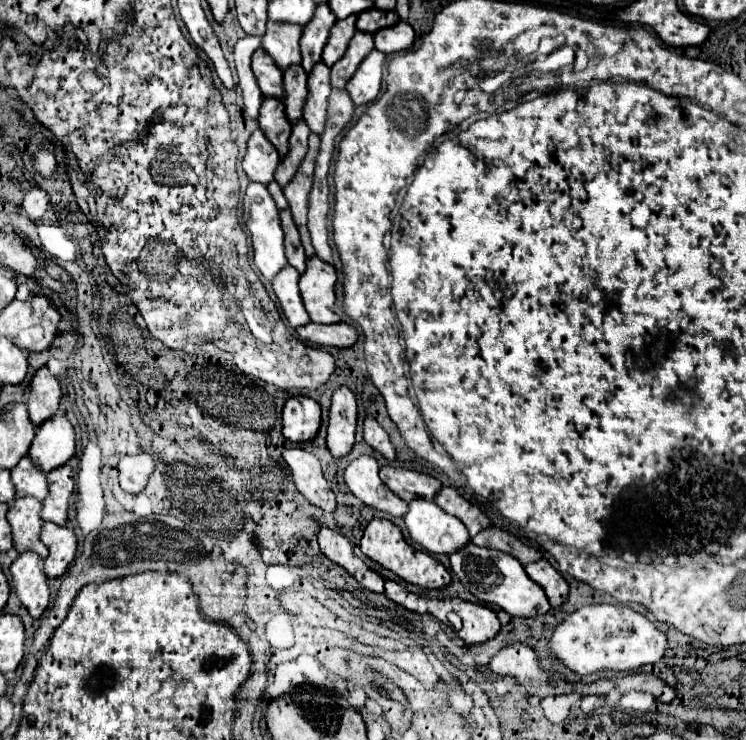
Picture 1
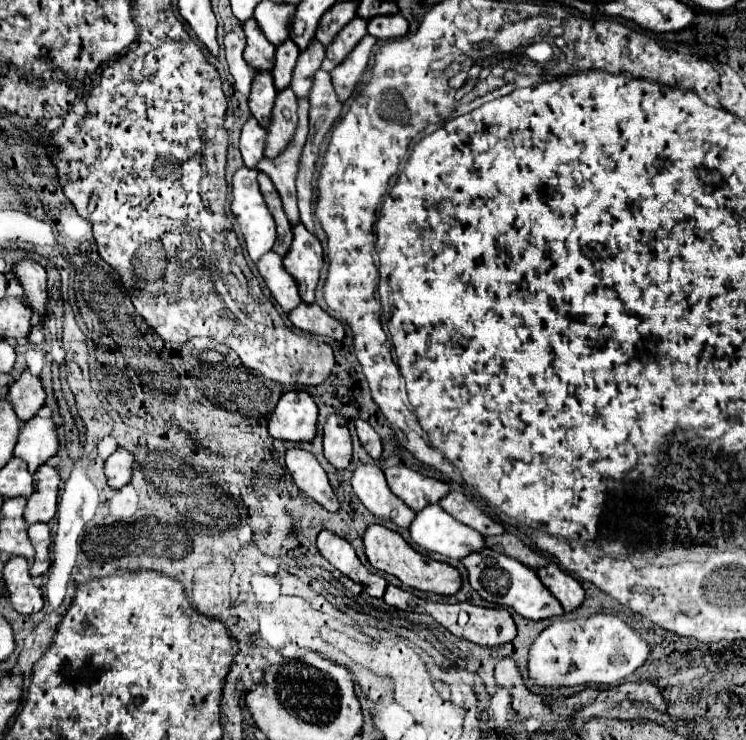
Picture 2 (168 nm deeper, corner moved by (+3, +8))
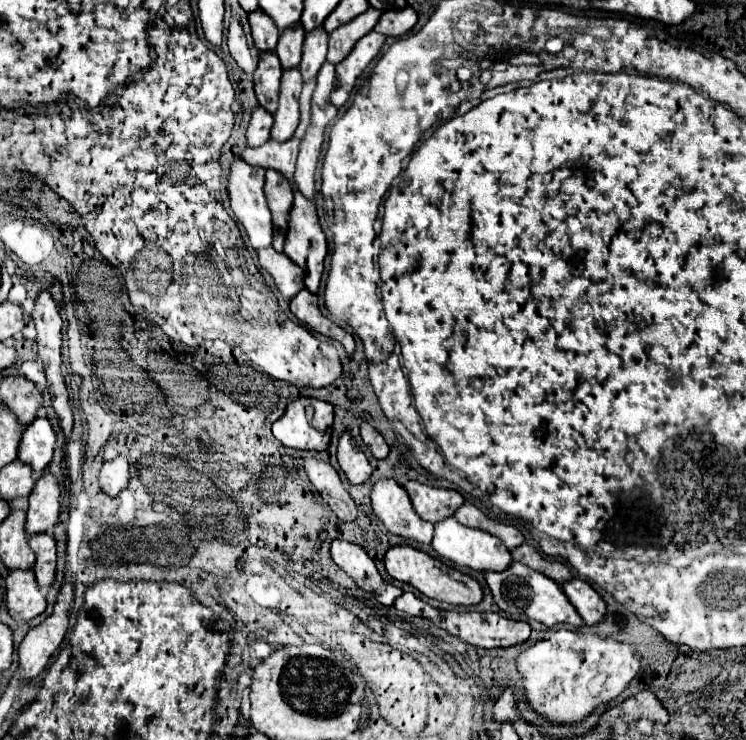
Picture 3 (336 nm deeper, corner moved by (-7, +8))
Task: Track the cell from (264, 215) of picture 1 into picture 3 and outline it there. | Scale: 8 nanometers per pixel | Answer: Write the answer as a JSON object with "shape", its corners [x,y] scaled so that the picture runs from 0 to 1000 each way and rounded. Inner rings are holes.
{"shape":[[[315,218],[310,223],[310,236],[307,236],[307,272],[310,272],[310,282],[318,293],[318,299],[328,307],[334,326],[339,331],[339,336],[353,336],[361,334],[366,328],[366,299],[363,299],[363,285],[358,280],[358,269],[353,261],[353,250],[355,250],[355,228],[353,226],[342,226],[334,223],[328,218]]]}

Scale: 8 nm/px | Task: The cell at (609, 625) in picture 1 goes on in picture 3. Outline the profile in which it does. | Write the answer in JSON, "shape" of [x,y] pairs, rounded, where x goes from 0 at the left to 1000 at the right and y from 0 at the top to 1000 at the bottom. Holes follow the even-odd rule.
{"shape":[[[749,850],[739,864],[720,866],[701,880],[693,888],[693,904],[704,918],[701,928],[714,958],[731,964],[736,974],[771,977],[787,969],[800,953],[824,945],[857,909],[859,893],[846,872],[827,864]]]}

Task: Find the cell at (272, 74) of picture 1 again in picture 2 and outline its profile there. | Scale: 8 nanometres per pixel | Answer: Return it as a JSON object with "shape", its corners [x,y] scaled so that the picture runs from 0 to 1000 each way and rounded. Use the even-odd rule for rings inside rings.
{"shape":[[[334,26],[326,31],[326,42],[331,50],[331,64],[328,64],[328,82],[345,93],[345,96],[363,96],[366,93],[366,74],[369,74],[369,61],[358,55],[358,50],[350,45],[347,34],[342,26]]]}

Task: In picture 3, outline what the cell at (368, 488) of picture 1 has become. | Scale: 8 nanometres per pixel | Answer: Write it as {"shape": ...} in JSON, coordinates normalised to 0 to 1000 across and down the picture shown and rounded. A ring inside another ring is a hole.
{"shape":[[[529,647],[503,650],[497,661],[497,680],[503,696],[524,720],[556,728],[562,734],[578,734],[580,709],[556,696],[546,664]]]}

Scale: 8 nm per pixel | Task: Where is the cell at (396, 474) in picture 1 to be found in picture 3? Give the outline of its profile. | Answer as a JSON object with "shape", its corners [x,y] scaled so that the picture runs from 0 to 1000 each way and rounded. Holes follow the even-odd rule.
{"shape":[[[546,650],[543,664],[548,666],[559,696],[578,707],[605,699],[623,677],[615,664],[575,658],[575,655],[567,655],[559,650]]]}

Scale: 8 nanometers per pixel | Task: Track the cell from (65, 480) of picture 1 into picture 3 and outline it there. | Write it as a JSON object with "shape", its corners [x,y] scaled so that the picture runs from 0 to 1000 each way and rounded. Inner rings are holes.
{"shape":[[[60,639],[50,647],[42,669],[39,669],[39,688],[36,688],[36,720],[58,720],[71,712],[79,701],[82,691],[82,661],[76,647],[68,639]]]}

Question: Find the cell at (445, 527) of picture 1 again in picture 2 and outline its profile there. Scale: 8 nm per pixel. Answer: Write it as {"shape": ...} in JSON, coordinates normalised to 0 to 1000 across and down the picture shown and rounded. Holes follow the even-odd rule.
{"shape":[[[575,682],[562,691],[548,720],[570,745],[580,745],[602,755],[623,755],[626,750],[650,742],[650,726],[645,720],[610,704],[588,682]]]}

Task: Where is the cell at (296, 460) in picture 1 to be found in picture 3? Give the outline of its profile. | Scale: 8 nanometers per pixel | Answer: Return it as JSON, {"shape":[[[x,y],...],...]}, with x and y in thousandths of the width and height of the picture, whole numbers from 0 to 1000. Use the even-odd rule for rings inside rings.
{"shape":[[[414,618],[409,620],[409,639],[420,658],[428,664],[433,677],[449,691],[457,704],[473,704],[479,699],[479,685],[471,669],[462,664],[454,639],[446,634],[444,626]]]}

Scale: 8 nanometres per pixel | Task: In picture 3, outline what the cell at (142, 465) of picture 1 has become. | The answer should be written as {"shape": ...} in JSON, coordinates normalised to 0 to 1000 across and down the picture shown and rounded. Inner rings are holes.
{"shape":[[[157,615],[149,623],[138,626],[138,636],[133,639],[133,653],[138,664],[149,672],[157,672],[173,655],[173,623],[165,615]]]}

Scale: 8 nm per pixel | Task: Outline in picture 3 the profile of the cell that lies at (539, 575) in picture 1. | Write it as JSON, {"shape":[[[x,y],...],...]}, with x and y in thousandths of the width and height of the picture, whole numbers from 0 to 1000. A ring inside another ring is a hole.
{"shape":[[[768,780],[768,782],[757,785],[752,793],[755,793],[755,801],[760,804],[760,809],[768,815],[768,820],[773,823],[773,828],[782,834],[782,839],[787,845],[798,845],[798,842],[803,842],[803,836],[808,836],[811,812],[787,785]]]}

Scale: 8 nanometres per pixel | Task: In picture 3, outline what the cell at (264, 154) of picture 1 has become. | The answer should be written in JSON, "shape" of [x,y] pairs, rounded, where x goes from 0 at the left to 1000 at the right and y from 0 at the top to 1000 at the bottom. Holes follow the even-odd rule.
{"shape":[[[345,145],[339,150],[334,174],[331,174],[331,193],[334,199],[350,199],[361,191],[361,177],[366,169],[366,155],[361,155],[353,145]]]}

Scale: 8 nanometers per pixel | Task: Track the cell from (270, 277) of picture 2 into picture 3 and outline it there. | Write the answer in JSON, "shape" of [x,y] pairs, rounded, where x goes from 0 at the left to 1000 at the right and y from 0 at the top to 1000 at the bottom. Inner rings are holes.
{"shape":[[[358,334],[345,339],[345,345],[350,361],[361,366],[382,404],[393,404],[403,391],[409,391],[406,366],[382,342],[371,342],[366,334]]]}

